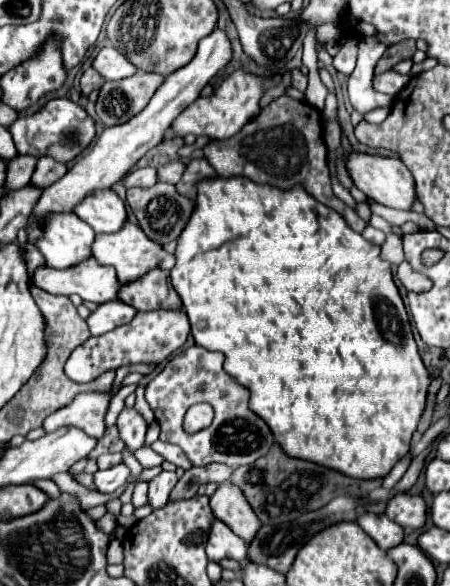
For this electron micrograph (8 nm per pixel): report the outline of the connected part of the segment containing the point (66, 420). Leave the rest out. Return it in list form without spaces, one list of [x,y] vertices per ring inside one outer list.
[[[112,391],[106,393],[82,393],[64,409],[44,419],[44,431],[52,433],[60,427],[80,427],[92,439],[100,439],[104,433],[104,413],[112,399]]]

